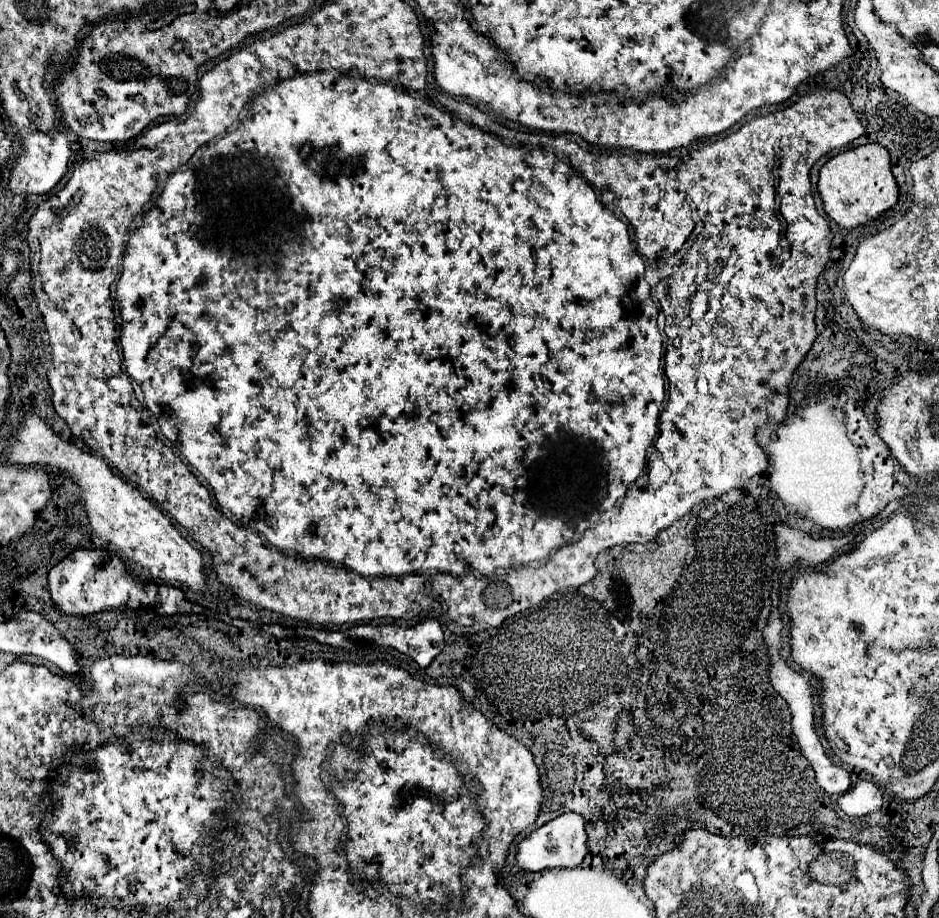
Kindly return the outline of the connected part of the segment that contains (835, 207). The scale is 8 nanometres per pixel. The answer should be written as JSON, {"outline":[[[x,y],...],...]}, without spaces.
{"outline":[[[869,143],[835,155],[819,171],[819,195],[823,199],[825,213],[843,231],[851,231],[859,225],[875,221],[897,203],[899,195],[897,181],[891,175],[889,151],[881,145]]]}

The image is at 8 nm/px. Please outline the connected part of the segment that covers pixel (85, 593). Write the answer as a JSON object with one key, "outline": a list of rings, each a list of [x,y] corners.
{"outline":[[[101,549],[73,551],[49,571],[47,581],[49,581],[49,593],[55,607],[65,615],[87,617],[87,615],[101,613],[105,609],[123,609],[123,607],[137,609],[145,605],[157,607],[161,615],[191,613],[191,603],[185,599],[181,589],[133,579],[117,555],[111,555],[109,551],[101,551]]]}

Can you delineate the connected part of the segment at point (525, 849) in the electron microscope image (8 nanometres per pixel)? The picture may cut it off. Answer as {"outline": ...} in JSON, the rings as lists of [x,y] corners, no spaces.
{"outline":[[[565,813],[559,815],[557,819],[545,823],[537,831],[533,831],[529,837],[525,837],[517,845],[517,867],[527,873],[551,869],[551,867],[577,867],[587,853],[587,835],[585,835],[585,825],[581,815],[577,813]]]}

